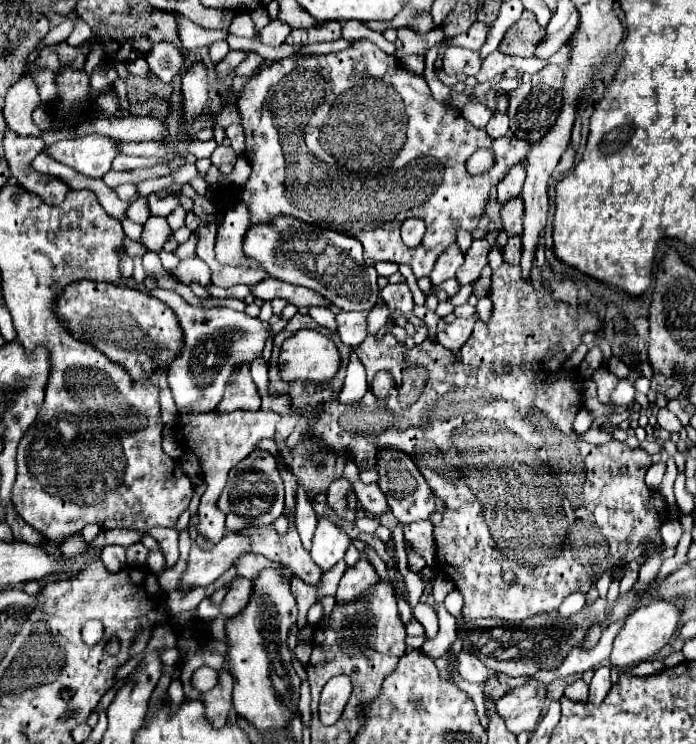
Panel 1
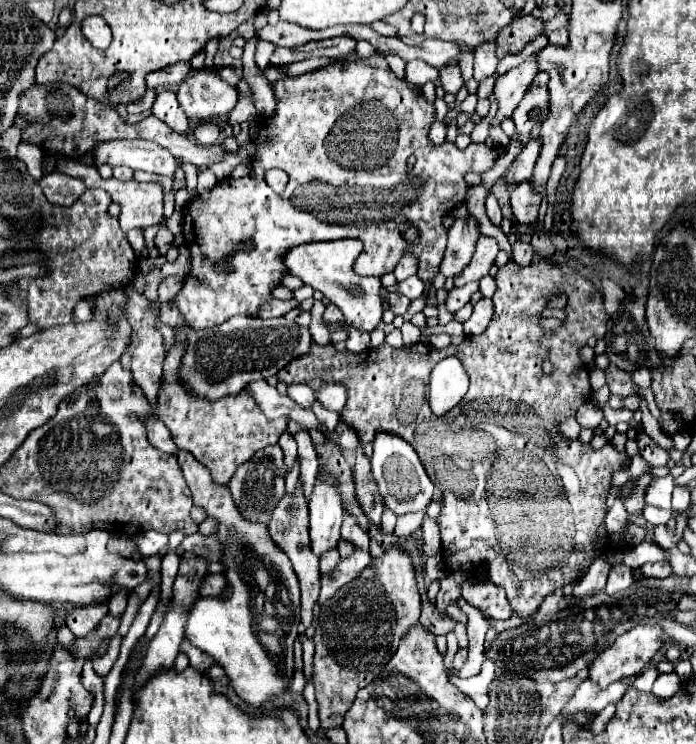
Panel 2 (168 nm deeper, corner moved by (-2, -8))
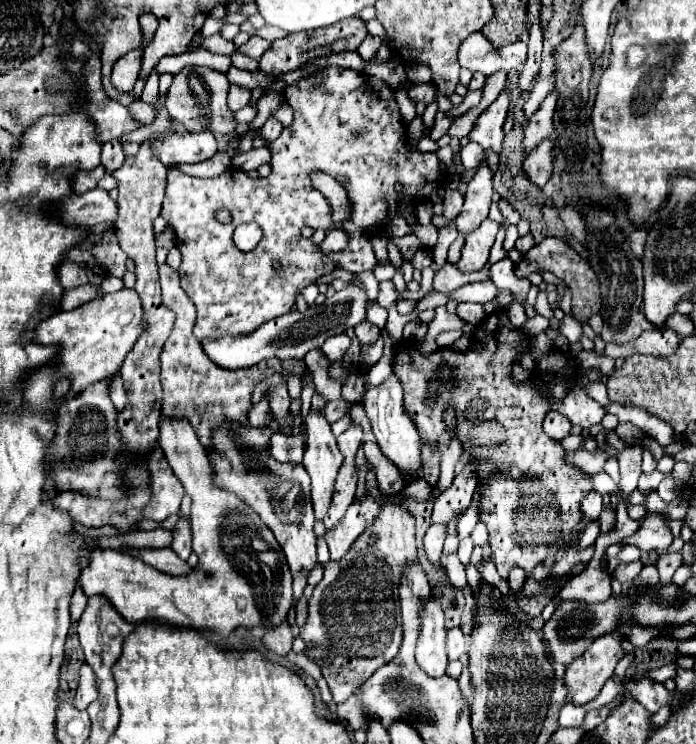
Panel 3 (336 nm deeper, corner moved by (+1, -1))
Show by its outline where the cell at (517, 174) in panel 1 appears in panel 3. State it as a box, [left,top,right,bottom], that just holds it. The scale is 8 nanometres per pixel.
[524,91,558,147]

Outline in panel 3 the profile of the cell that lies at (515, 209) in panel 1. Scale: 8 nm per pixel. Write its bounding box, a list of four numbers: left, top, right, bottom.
[524,139,554,187]

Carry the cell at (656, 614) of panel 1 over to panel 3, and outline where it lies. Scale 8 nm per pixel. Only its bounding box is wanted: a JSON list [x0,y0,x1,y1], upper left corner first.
[564,633,624,705]

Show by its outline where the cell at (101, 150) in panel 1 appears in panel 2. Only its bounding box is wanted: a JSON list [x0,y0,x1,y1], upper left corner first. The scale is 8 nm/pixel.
[91,140,175,178]

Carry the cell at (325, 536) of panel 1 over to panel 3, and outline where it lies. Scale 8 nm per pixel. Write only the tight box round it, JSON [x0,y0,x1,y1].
[302,393,344,519]

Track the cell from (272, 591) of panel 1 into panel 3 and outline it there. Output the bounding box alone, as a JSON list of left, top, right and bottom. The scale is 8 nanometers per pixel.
[78,415,292,635]

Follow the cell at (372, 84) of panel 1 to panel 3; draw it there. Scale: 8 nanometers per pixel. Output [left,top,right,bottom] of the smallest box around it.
[162,69,448,341]

